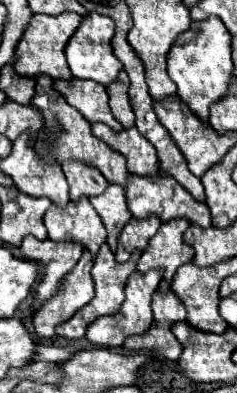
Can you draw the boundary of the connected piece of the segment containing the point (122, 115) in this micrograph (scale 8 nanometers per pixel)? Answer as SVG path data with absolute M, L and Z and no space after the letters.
M124 71L118 73L118 79L108 87L108 95L110 95L110 109L116 117L116 121L124 127L130 129L134 127L134 111L128 103L128 75Z

